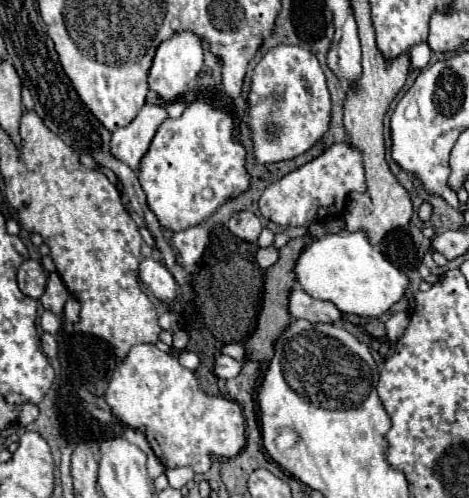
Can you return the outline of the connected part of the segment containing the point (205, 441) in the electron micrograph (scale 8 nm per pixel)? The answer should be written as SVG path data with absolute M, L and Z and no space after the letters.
M144 343L144 345L134 345L130 349L124 363L120 363L116 367L104 399L106 399L112 415L124 427L132 427L146 435L152 451L164 463L164 467L190 465L190 467L194 467L196 473L206 473L212 463L212 455L228 457L228 459L236 457L246 443L246 437L244 437L246 423L244 423L240 405L226 397L210 397L210 395L202 393L198 389L198 381L196 381L194 373L184 369L176 357L160 351L156 345Z

